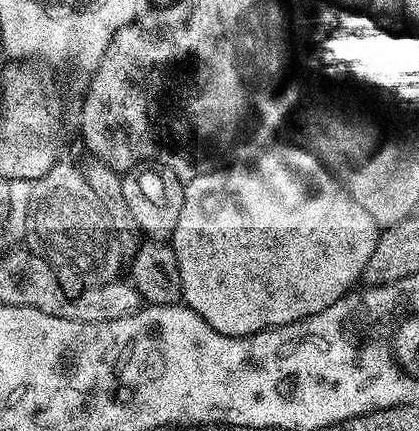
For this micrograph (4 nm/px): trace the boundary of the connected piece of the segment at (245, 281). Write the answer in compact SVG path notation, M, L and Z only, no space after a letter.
M278 141L273 145L267 146L259 155L262 156L260 156L255 163L248 164L247 167L230 167L234 165L226 165L221 169L206 171L204 174L196 176L195 179L189 180L189 182L185 184L186 192L184 193L184 205L180 205L180 221L176 221L176 229L174 230L174 238L172 240L172 246L176 253L176 261L180 265L180 281L182 282L182 297L185 306L191 307L197 315L204 317L204 321L208 321L208 325L212 325L214 331L219 331L225 335L255 335L261 331L267 331L270 327L288 325L292 321L300 321L304 317L312 317L316 313L320 313L320 309L328 309L328 305L335 303L341 295L345 295L347 291L351 290L351 288L361 280L364 265L368 265L368 257L372 257L372 249L376 249L376 241L380 234L378 223L372 221L372 217L368 217L368 213L364 213L364 209L360 209L360 205L354 199L353 194L347 191L346 188L327 171L326 166L320 162L311 151L307 151L305 147L295 145L290 141Z

